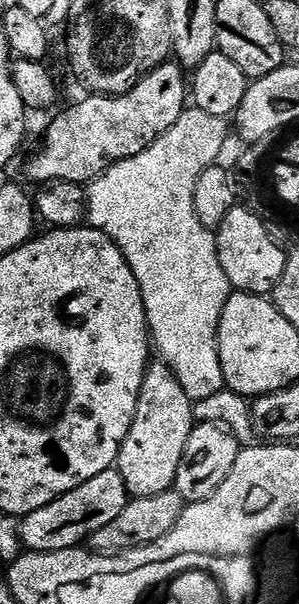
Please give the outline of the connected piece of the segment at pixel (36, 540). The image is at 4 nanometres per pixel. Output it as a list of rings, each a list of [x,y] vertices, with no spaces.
[[[116,467],[108,468],[103,474],[95,474],[95,478],[83,482],[83,486],[75,486],[75,490],[55,498],[55,502],[24,516],[20,521],[24,547],[31,552],[54,552],[84,545],[97,530],[115,522],[130,499],[127,486]]]

